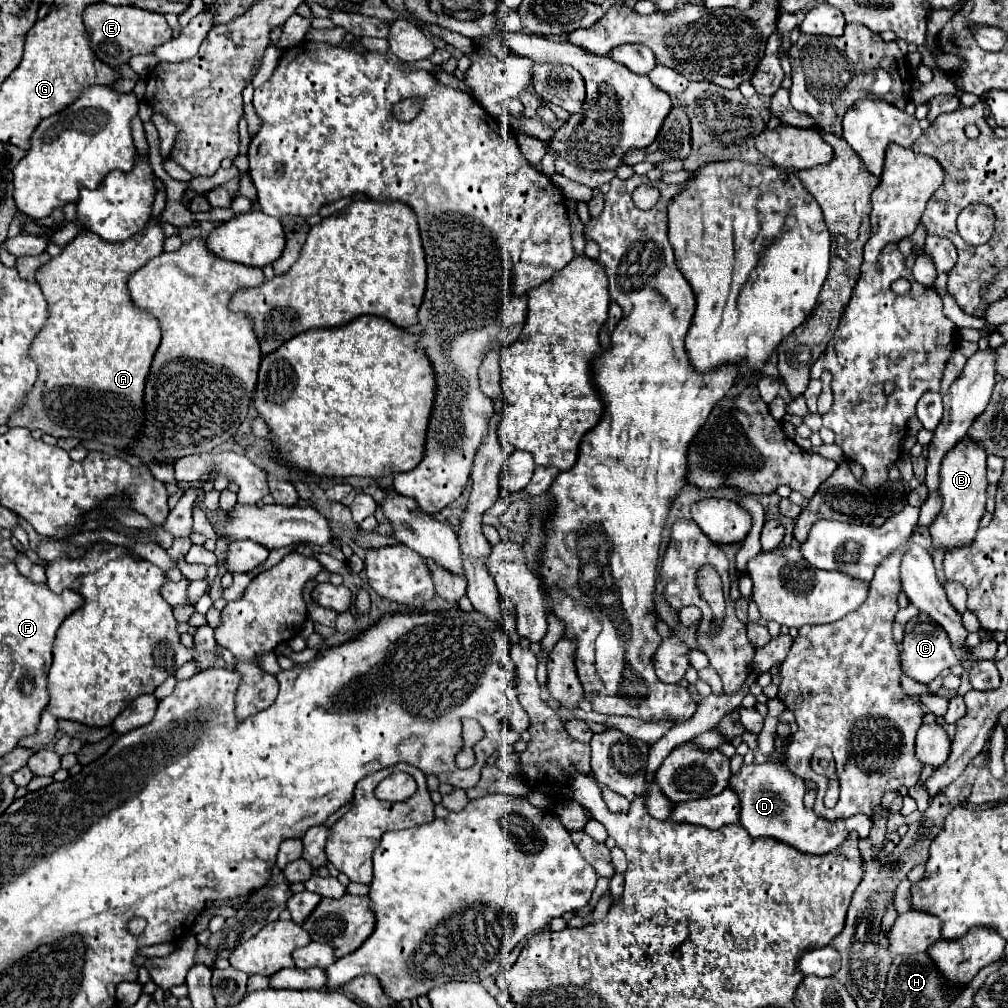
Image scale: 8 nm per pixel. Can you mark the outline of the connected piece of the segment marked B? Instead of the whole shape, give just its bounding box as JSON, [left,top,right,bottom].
[929,437,985,551]

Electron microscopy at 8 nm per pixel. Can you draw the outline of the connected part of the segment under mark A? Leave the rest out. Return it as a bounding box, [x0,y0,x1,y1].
[9,225,165,453]

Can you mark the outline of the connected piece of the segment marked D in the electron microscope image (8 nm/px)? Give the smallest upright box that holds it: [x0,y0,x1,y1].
[729,763,873,855]

